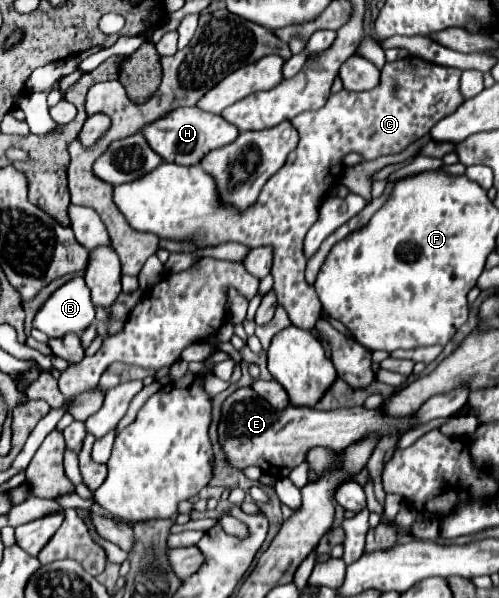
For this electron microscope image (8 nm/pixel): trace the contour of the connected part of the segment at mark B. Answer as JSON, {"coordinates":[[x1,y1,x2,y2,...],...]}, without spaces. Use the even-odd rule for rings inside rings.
{"coordinates":[[81,276,63,284,41,306,33,320,33,328,45,332,49,338,63,338,69,332,83,334,95,320,95,306,91,292]]}

